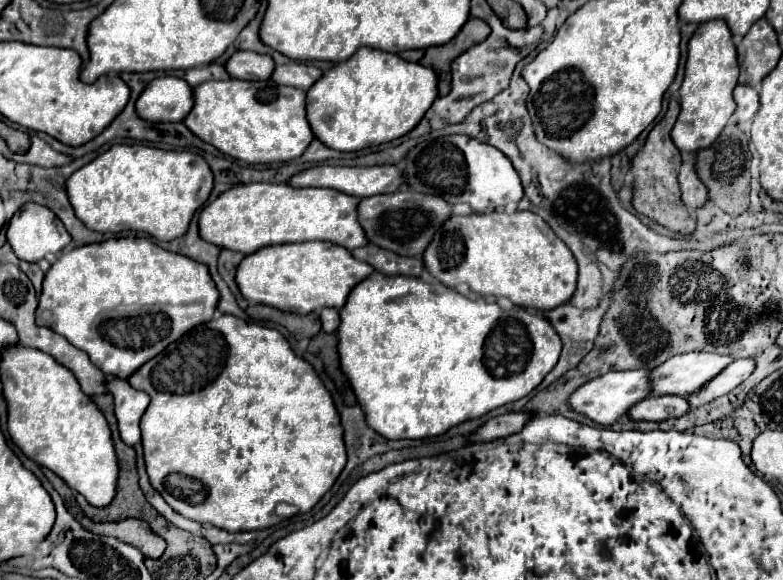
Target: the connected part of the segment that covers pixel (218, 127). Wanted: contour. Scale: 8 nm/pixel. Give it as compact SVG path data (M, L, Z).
M207 81L195 87L195 107L185 125L205 143L245 163L285 163L305 153L315 139L305 111L305 91L267 81Z

